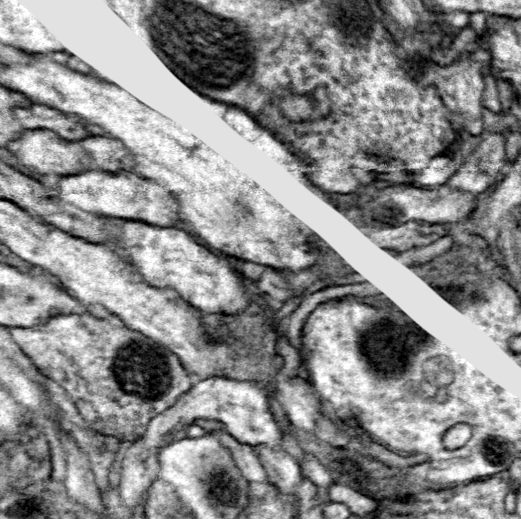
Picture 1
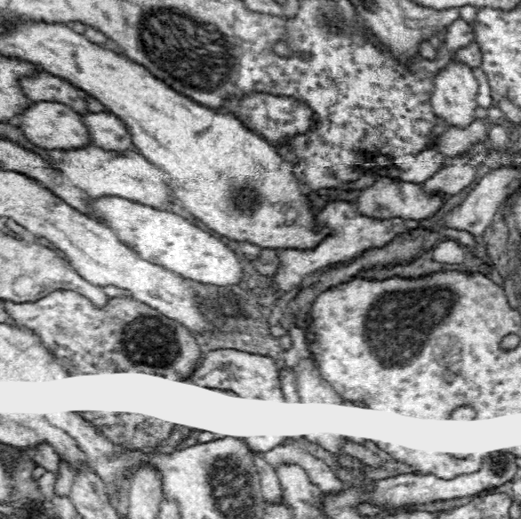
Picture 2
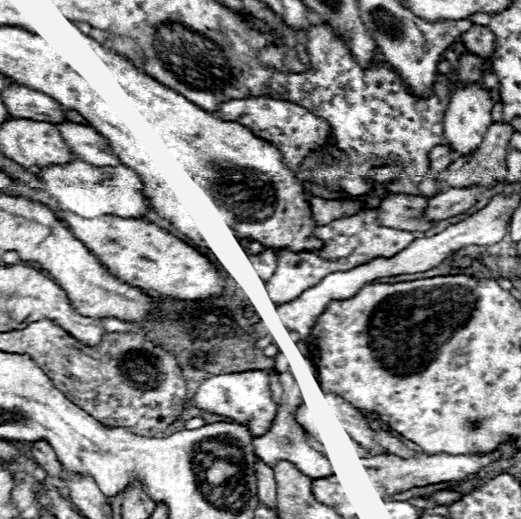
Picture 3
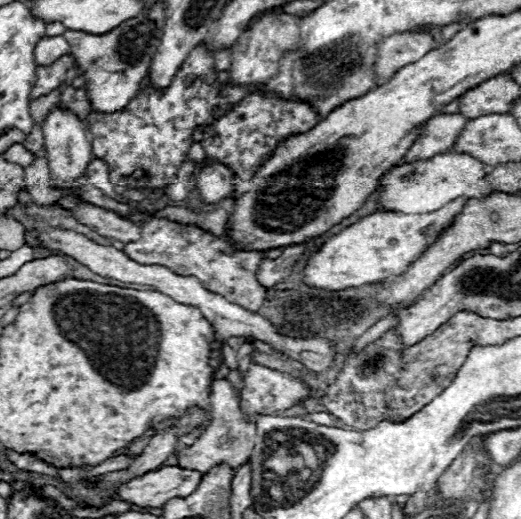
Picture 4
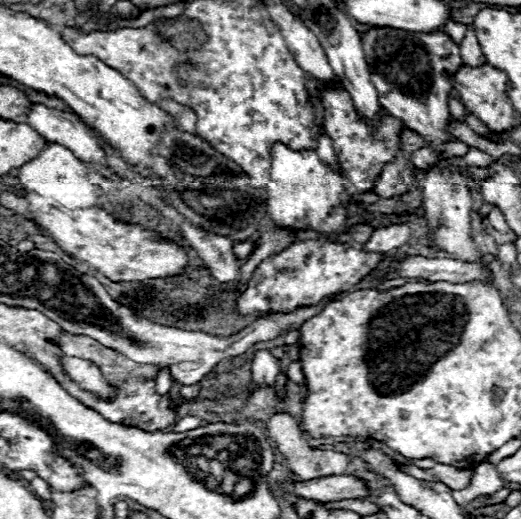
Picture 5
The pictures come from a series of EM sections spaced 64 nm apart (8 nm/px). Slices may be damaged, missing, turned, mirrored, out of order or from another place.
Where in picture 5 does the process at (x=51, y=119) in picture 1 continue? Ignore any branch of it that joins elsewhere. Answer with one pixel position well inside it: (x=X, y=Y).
(x=7, y=104)

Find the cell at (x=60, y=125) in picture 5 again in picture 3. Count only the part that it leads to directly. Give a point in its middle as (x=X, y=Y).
(x=84, y=143)

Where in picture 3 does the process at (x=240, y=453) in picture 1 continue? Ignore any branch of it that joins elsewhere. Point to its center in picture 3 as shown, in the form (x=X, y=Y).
(x=267, y=488)

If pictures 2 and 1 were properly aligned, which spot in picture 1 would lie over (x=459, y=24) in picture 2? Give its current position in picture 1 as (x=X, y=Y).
(x=468, y=30)

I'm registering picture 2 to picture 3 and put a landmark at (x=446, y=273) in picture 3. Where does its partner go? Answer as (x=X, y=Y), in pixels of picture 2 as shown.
(x=434, y=266)

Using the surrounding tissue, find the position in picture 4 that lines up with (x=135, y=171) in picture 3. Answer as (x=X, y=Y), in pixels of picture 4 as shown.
(x=378, y=166)

